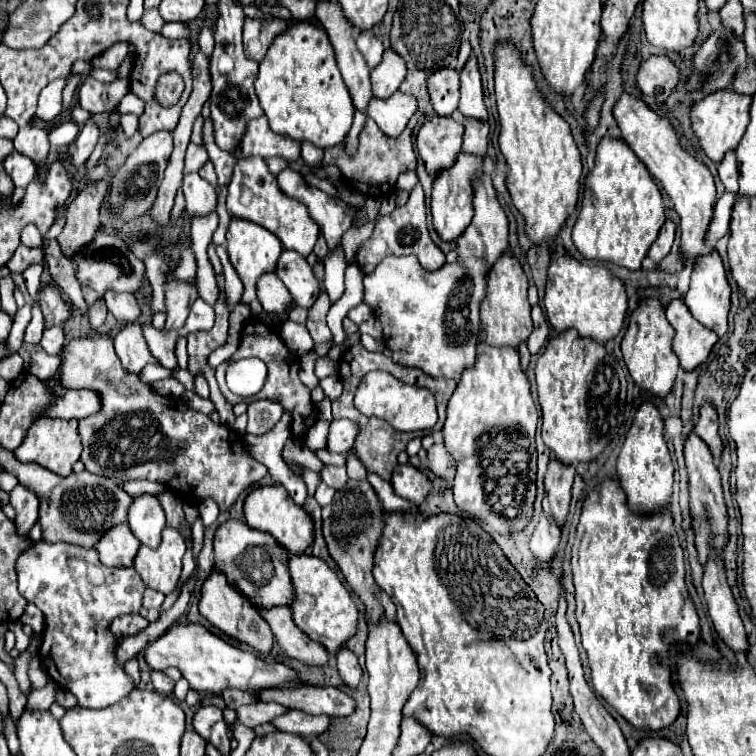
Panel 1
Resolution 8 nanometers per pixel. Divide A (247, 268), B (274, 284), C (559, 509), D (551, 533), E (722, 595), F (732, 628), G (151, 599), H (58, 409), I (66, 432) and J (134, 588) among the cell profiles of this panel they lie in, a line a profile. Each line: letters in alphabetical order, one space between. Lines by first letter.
A
B
C
D
E F
G
H
I
J

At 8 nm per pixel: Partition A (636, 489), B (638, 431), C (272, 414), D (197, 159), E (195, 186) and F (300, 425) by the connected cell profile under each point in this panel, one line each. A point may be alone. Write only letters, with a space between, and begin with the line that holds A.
A B
C
D
E
F

